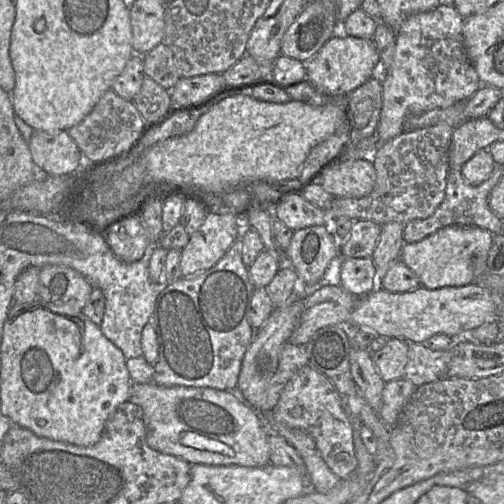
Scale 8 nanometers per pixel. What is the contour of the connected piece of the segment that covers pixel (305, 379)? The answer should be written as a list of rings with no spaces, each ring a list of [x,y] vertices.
[[[309,364],[301,367],[285,384],[272,410],[279,422],[302,430],[315,441],[318,452],[329,469],[339,478],[352,476],[357,468],[353,426],[343,407],[343,399],[329,378]]]

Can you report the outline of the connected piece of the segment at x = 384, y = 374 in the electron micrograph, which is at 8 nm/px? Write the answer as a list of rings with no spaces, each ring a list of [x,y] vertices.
[[[391,338],[382,349],[371,354],[376,370],[385,382],[404,376],[409,343],[403,339]]]

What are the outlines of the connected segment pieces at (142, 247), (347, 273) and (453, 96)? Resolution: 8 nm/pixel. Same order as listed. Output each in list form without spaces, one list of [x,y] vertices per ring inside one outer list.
[[[133,217],[111,227],[105,239],[112,253],[124,263],[141,260],[148,246],[148,238],[141,217]]]
[[[372,257],[343,258],[341,286],[356,297],[364,297],[376,289],[378,272]]]
[[[442,5],[428,12],[410,15],[402,23],[395,34],[392,64],[382,80],[382,110],[375,131],[378,145],[403,133],[407,116],[433,109],[446,109],[465,102],[481,88],[482,83],[465,49],[463,19],[454,6]]]

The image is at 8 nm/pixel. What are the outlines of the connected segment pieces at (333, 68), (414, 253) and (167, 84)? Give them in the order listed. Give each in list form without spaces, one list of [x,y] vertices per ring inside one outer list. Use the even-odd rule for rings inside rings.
[[[354,36],[331,37],[309,60],[303,62],[306,78],[321,93],[329,98],[339,100],[366,82],[369,78],[381,73],[381,60],[372,39]]]
[[[447,226],[418,242],[405,243],[399,260],[417,275],[422,287],[465,286],[474,282],[472,259],[475,256],[488,256],[492,237],[488,230],[477,226]]]
[[[164,42],[142,57],[145,76],[153,79],[164,89],[172,88],[182,77],[176,66],[172,50]]]

